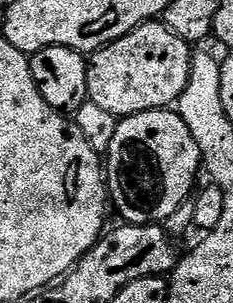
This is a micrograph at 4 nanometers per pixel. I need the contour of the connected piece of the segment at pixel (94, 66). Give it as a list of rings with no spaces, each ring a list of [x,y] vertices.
[[[165,21],[143,22],[120,40],[108,43],[89,55],[89,101],[106,114],[115,114],[121,120],[149,110],[173,107],[178,97],[188,88],[191,43],[185,42],[176,32],[166,27]]]

